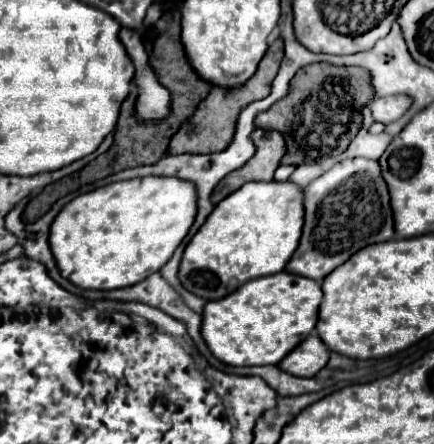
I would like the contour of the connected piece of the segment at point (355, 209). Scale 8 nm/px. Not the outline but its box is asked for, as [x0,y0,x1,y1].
[286,157,392,281]

